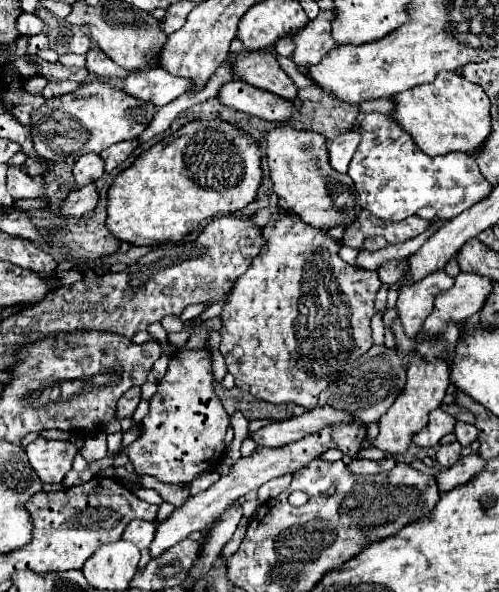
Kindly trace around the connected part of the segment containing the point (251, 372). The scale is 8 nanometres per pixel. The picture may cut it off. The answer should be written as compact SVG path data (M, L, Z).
M284 212L278 220L268 222L268 224L262 228L262 240L264 240L264 246L262 246L260 254L252 258L250 268L234 282L232 290L230 290L228 296L226 296L226 304L224 304L222 314L220 314L220 320L222 320L222 328L220 328L220 336L222 336L220 354L222 354L224 360L226 360L228 372L236 378L236 386L238 386L238 388L248 390L250 394L254 394L256 398L266 400L266 402L274 402L274 404L296 402L296 404L302 404L306 410L310 410L310 408L316 406L318 394L342 372L342 368L344 368L346 364L354 362L354 358L362 356L362 354L372 346L370 320L372 320L372 316L376 314L376 312L374 312L374 298L376 298L376 294L378 294L378 290L380 290L380 280L378 280L378 274L376 274L376 272L348 266L348 264L338 256L338 250L342 248L342 242L330 238L326 228L316 228L316 226L310 226L310 224L302 222L302 220L298 218L298 214Z

